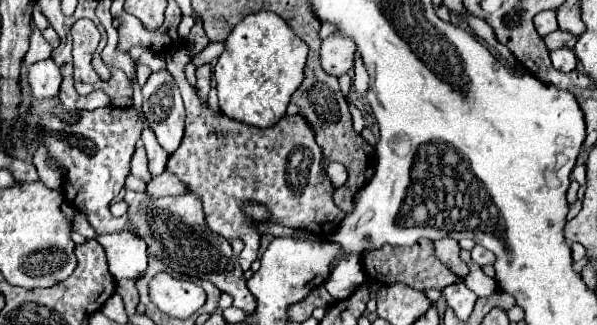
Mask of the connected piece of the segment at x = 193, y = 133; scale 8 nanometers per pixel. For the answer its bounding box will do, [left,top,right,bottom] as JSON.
[165,46,345,270]

